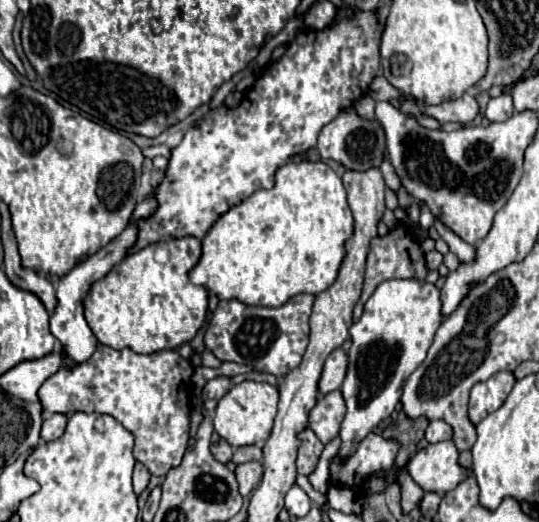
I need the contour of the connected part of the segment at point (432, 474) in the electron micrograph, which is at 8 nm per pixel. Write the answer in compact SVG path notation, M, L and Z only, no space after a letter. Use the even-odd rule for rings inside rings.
M437 442L419 450L407 464L409 476L425 490L445 494L469 476L459 464L459 450L453 442Z

